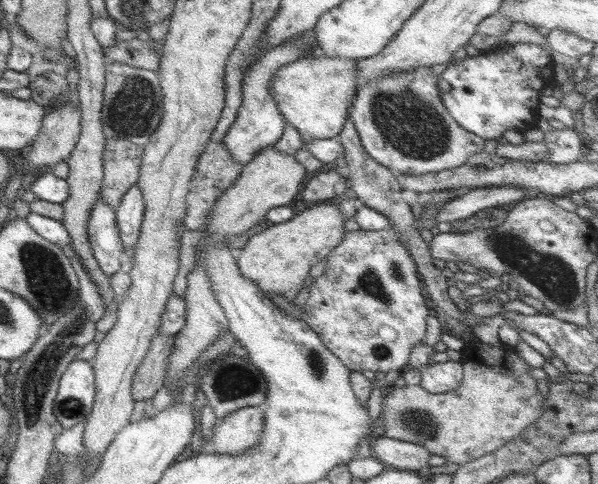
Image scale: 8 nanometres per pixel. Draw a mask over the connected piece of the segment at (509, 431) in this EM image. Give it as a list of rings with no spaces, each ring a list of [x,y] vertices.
[[[477,337],[475,340],[465,342],[463,352],[467,352],[469,362],[465,362],[463,381],[453,392],[433,394],[427,392],[419,385],[405,385],[404,387],[394,387],[381,402],[381,417],[379,418],[379,433],[387,438],[402,441],[409,441],[413,444],[425,447],[431,454],[444,456],[446,464],[452,468],[457,468],[470,460],[479,458],[484,454],[496,451],[509,441],[516,439],[517,436],[535,423],[543,415],[543,394],[537,388],[534,378],[529,378],[527,364],[517,356],[517,380],[512,372],[505,368],[501,372],[502,363],[505,359],[504,345],[485,344]]]

